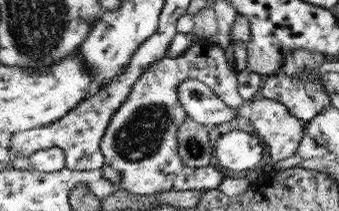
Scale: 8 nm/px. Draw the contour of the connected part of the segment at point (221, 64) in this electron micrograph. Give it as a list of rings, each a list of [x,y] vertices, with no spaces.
[[[201,38],[199,41],[196,41],[192,47],[188,47],[181,56],[175,58],[164,57],[164,59],[160,59],[160,61],[156,61],[153,65],[150,65],[149,71],[146,71],[146,74],[143,74],[141,78],[137,80],[137,83],[134,83],[133,91],[129,94],[129,97],[126,98],[126,101],[121,105],[121,107],[116,111],[114,115],[112,115],[112,119],[110,119],[110,123],[106,128],[106,133],[104,133],[101,141],[100,141],[100,151],[102,155],[105,157],[105,164],[110,166],[112,169],[115,169],[120,173],[123,178],[122,189],[124,191],[128,191],[128,193],[134,195],[152,195],[160,192],[167,191],[180,191],[180,190],[196,190],[196,191],[208,191],[218,189],[218,185],[224,181],[224,177],[228,175],[224,174],[222,171],[218,170],[215,166],[207,165],[204,167],[190,167],[188,164],[185,164],[181,160],[180,152],[178,151],[178,126],[182,125],[187,118],[187,112],[185,108],[181,104],[180,95],[178,95],[178,91],[180,90],[180,86],[183,82],[186,82],[186,79],[194,79],[204,83],[210,90],[214,92],[216,97],[219,97],[227,103],[228,107],[232,109],[236,109],[238,111],[243,110],[244,114],[245,109],[242,108],[244,105],[244,101],[242,101],[242,97],[238,95],[238,79],[236,79],[236,75],[234,75],[234,71],[228,67],[228,61],[226,61],[226,55],[224,55],[224,51],[222,51],[222,47],[218,47],[218,45],[214,45],[214,43],[210,43],[209,40],[205,38]]]

